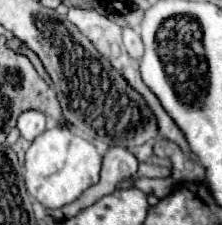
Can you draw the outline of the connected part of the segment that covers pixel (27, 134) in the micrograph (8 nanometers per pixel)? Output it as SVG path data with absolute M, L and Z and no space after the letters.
M26 111L18 119L18 129L20 129L22 137L28 141L34 141L40 133L46 131L46 127L48 127L46 115L42 115L40 111Z

